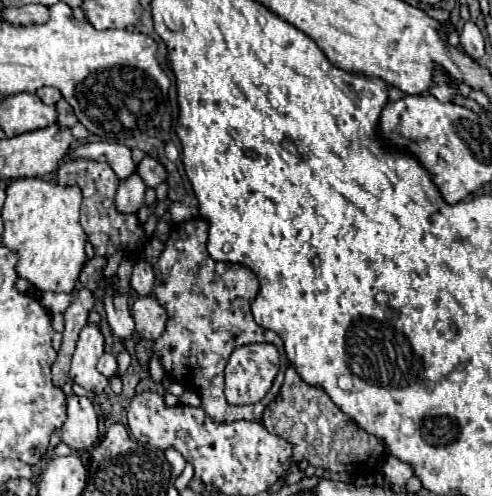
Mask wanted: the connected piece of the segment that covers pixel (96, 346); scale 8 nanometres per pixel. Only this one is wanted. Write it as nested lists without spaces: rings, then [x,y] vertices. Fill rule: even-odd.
[[[85,325],[79,341],[77,341],[77,349],[71,361],[71,371],[69,377],[79,383],[83,389],[93,391],[95,393],[95,369],[97,369],[97,361],[103,355],[103,335],[97,325]]]

